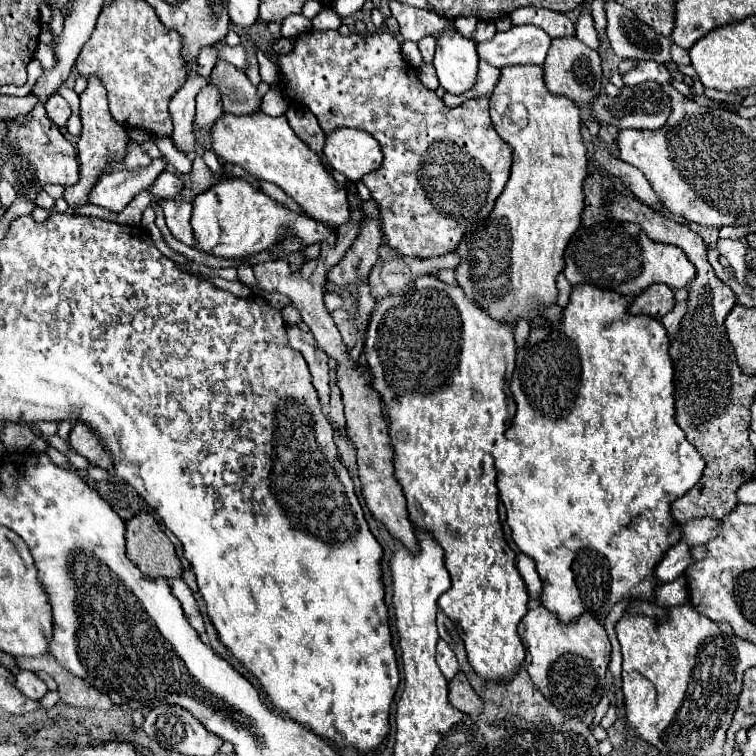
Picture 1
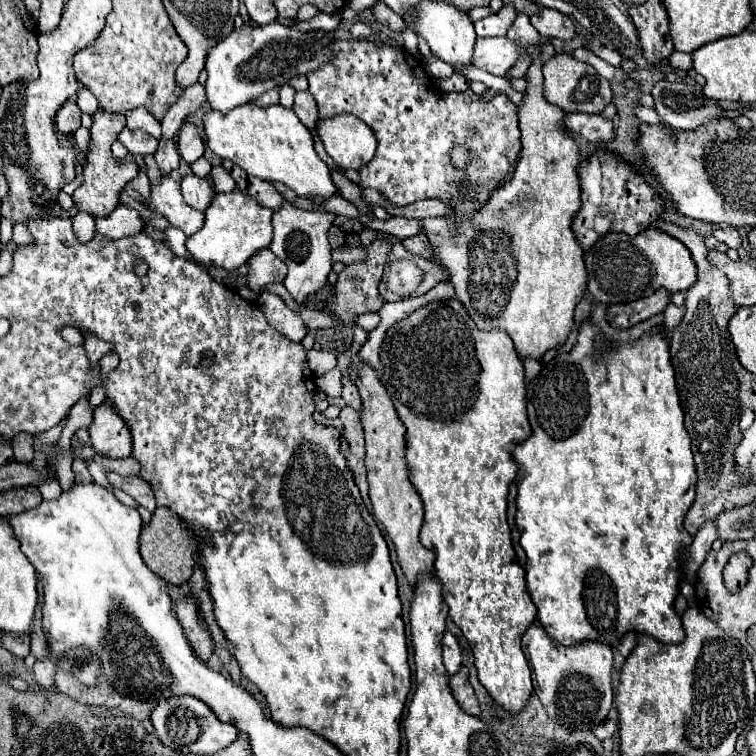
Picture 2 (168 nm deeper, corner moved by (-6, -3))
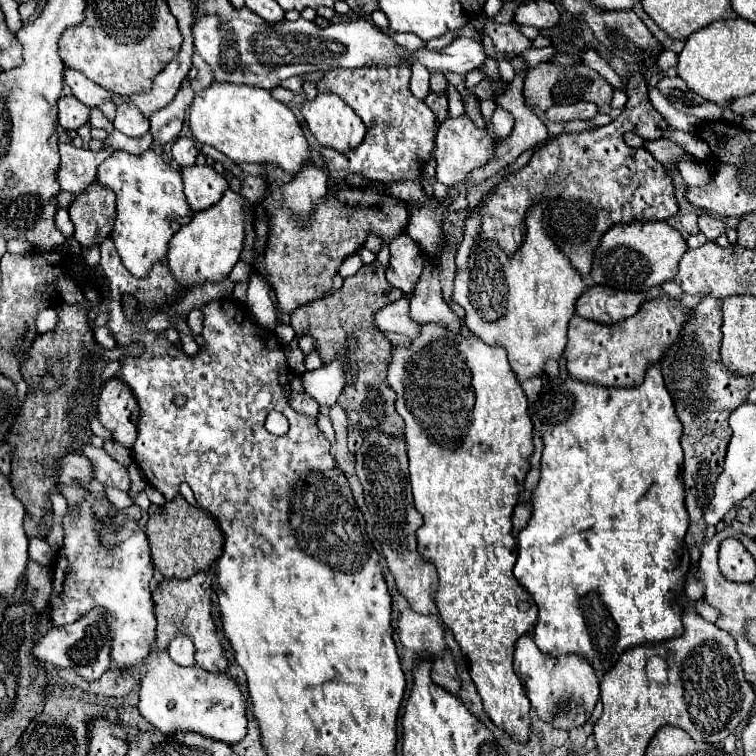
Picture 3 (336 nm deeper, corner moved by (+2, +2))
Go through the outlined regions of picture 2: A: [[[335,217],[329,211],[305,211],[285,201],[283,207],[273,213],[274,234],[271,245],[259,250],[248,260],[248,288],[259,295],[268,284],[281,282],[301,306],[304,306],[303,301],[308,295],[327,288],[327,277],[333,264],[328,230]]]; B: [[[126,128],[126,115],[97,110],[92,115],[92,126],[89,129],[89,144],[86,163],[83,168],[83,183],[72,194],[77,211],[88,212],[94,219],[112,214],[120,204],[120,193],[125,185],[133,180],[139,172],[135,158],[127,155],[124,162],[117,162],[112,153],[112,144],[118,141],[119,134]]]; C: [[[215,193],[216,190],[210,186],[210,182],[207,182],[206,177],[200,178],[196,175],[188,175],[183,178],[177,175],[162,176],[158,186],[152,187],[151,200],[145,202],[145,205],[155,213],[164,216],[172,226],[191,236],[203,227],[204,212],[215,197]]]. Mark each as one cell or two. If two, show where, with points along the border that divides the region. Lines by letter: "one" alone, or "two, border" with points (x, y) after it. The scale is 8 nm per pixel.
A: two, border (267, 248), (286, 266), (287, 270), (282, 283)
B: one
C: two, border (181, 178), (179, 180), (179, 191), (183, 200), (203, 213)

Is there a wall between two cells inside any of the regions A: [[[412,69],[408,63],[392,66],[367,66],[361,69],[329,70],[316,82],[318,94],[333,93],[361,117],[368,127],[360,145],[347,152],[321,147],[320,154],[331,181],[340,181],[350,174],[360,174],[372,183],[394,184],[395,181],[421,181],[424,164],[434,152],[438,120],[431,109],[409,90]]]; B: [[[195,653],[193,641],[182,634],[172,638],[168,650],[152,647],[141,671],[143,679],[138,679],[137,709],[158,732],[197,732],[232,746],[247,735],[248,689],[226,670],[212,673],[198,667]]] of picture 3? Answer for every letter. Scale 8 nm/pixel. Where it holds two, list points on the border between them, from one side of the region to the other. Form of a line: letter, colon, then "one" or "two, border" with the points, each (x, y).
A: one
B: two, border (168, 650), (168, 655), (177, 664), (181, 666), (196, 664)

